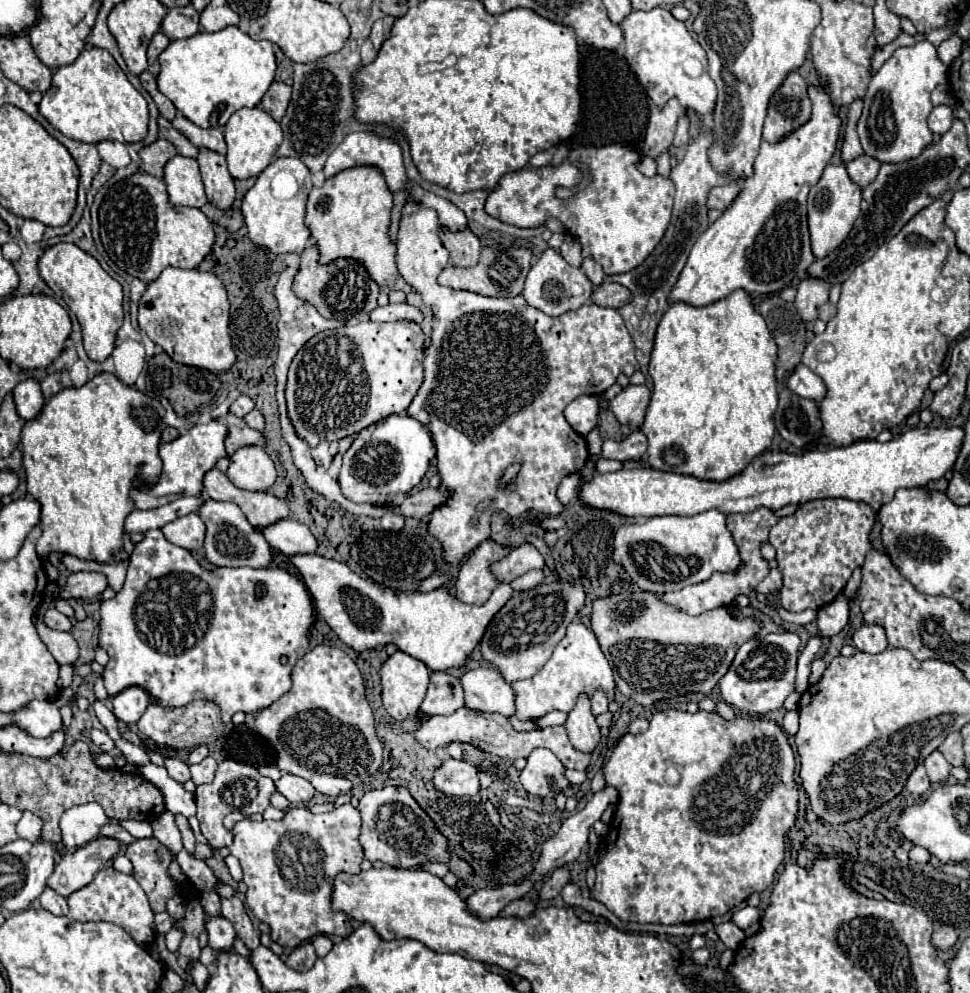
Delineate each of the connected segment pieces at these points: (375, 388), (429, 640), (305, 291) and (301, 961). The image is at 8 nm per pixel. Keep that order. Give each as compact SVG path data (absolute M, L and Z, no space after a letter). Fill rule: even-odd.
M361 321L335 329L333 333L331 329L321 331L309 339L291 363L285 389L289 419L293 421L297 435L301 435L311 447L317 447L321 441L339 441L393 413L403 413L423 383L423 343L425 335L413 321Z
M295 555L293 565L303 575L317 613L337 633L337 637L357 653L395 645L399 651L423 661L429 671L449 671L463 667L473 649L481 643L487 625L495 613L511 599L513 589L497 585L483 605L467 605L455 597L449 587L429 593L395 591L373 579L363 579L345 563L321 555Z
M307 247L301 253L301 269L295 277L293 291L301 295L301 299L313 303L321 315L329 319L351 319L357 317L359 313L373 311L377 307L377 297L379 297L379 285L371 279L367 273L365 265L357 259L335 259L327 265L319 263L319 249Z
M307 941L307 943L301 943L299 947L295 947L289 957L287 957L287 965L295 971L307 971L313 967L313 963L317 961L317 955L315 955L315 949L313 945Z

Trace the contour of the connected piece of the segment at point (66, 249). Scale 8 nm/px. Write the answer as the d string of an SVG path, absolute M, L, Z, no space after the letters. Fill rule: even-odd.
M59 243L45 249L39 259L39 275L53 289L53 293L67 303L69 311L75 313L81 331L83 345L91 361L105 361L115 349L117 331L123 325L123 291L121 285L109 277L103 267L89 253L79 249L73 243Z

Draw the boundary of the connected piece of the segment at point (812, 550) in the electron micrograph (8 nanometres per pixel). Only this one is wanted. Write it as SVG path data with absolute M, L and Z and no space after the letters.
M817 499L803 503L793 515L783 517L769 531L769 543L777 549L777 569L783 577L781 605L791 613L801 613L805 609L821 609L837 599L837 595L847 585L849 577L857 567L863 565L865 555L873 549L869 533L875 525L873 509L863 501L849 499Z

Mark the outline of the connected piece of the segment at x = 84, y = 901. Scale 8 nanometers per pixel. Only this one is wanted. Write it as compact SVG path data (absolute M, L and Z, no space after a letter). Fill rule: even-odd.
M113 867L101 869L95 879L83 889L69 895L69 917L75 921L109 921L123 927L139 947L149 947L155 941L157 927L155 915L149 907L149 899L139 883L125 873L115 871Z

